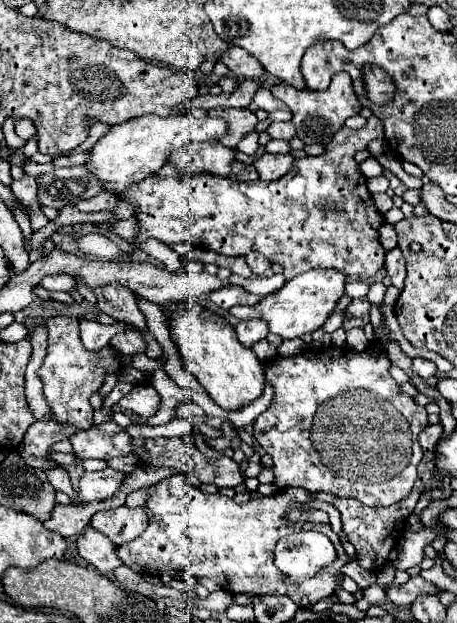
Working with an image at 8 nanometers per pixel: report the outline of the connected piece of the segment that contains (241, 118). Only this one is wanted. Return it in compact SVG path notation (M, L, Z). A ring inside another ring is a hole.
M216 107L216 109L210 109L208 115L222 117L228 123L228 133L220 139L220 143L224 143L226 147L236 147L240 143L240 139L246 137L248 133L252 133L254 127L258 125L258 117L250 109L222 109L222 107Z

